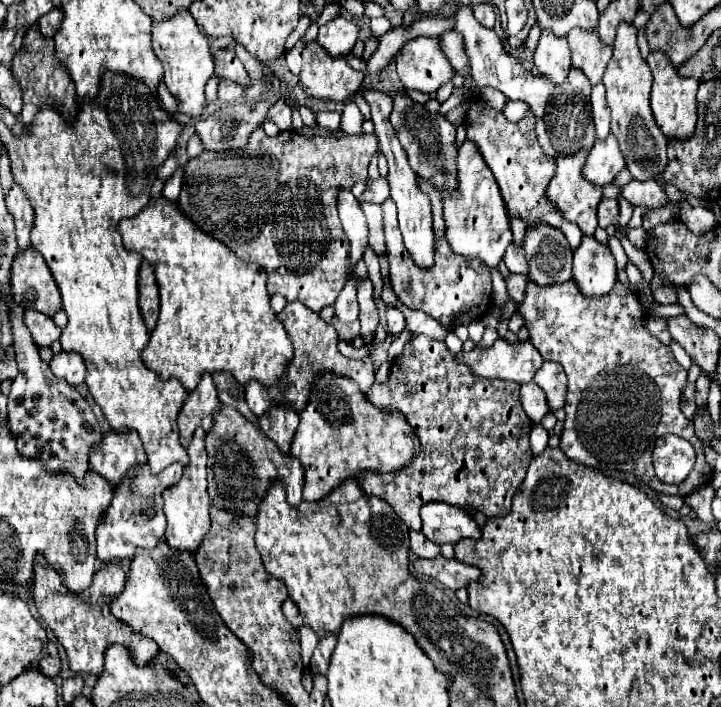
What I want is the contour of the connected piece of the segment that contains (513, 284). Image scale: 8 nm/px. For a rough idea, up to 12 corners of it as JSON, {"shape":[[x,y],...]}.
{"shape":[[511,274],[506,280],[516,304],[523,301],[527,277]]}

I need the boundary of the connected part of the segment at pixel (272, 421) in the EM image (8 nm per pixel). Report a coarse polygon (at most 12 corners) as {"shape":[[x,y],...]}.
{"shape":[[273,405],[259,419],[261,431],[289,453],[299,415]]}

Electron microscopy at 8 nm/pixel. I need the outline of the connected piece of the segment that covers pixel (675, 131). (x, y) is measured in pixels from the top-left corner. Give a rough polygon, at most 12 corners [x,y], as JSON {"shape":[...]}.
{"shape":[[651,53],[651,109],[667,139],[695,133],[699,81]]}

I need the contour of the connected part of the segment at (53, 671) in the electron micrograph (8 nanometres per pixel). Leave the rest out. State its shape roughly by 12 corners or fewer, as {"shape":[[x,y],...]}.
{"shape":[[41,657],[39,671],[53,677],[61,669],[59,657]]}

